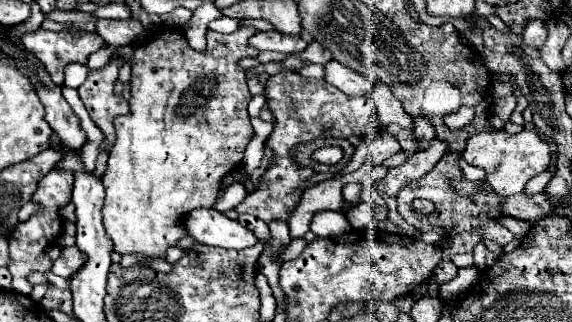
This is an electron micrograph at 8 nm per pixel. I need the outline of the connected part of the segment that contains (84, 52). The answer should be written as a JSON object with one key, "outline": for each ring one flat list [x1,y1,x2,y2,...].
{"outline":[[44,28,36,30,36,34,24,36,24,46,32,52,50,74,52,82,62,86,64,82,64,66,70,62,88,62,88,56,96,52,104,40,96,32,72,36,68,32,48,32]]}

